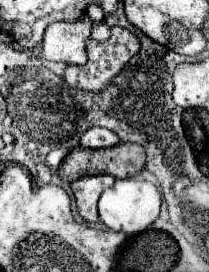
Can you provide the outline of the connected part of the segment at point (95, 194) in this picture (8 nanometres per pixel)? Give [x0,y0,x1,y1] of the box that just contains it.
[71,174,115,222]

